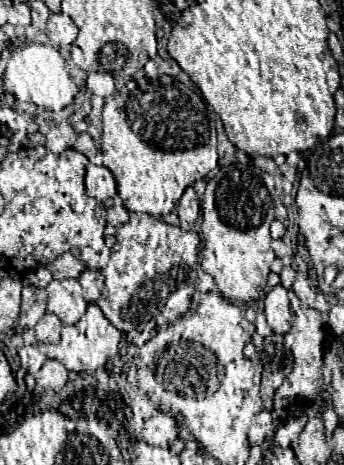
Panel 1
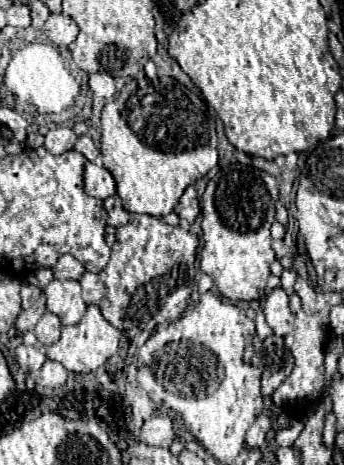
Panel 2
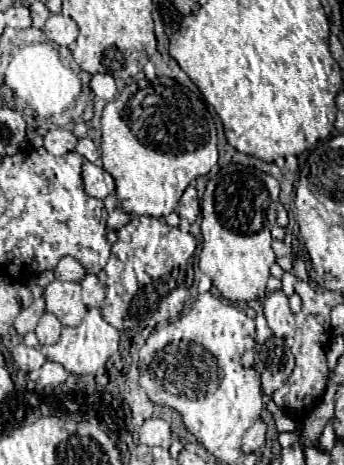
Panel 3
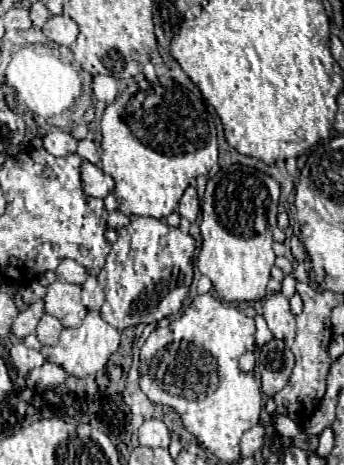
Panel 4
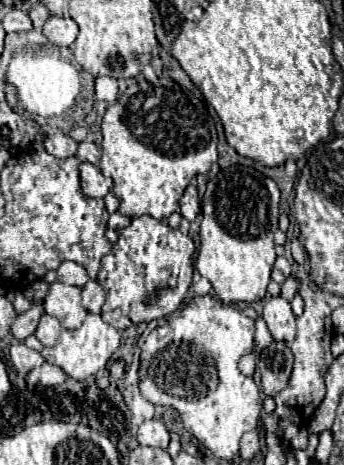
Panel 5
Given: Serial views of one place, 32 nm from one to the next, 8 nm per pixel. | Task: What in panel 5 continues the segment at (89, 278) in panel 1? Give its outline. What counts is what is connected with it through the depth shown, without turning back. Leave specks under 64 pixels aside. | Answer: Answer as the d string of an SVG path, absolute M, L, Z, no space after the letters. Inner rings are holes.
M88 280L88 284L82 288L82 306L88 312L100 314L100 308L104 304L104 290L96 280Z

